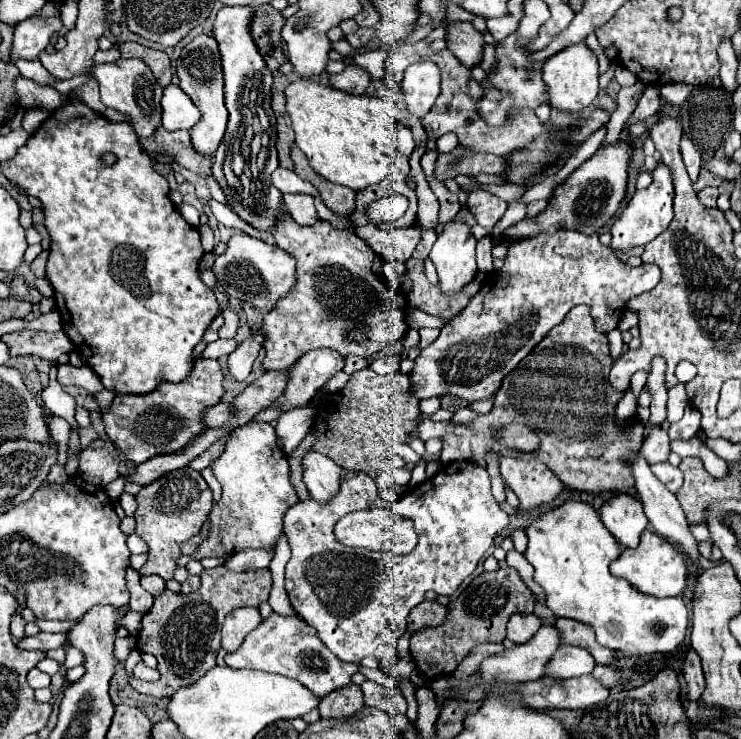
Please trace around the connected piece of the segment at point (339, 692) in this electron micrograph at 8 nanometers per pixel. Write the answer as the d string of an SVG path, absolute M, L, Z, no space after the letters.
M350 683L342 689L336 689L336 691L328 693L322 699L318 711L320 711L320 717L340 719L340 717L352 717L362 707L364 707L364 695L362 695L358 685Z

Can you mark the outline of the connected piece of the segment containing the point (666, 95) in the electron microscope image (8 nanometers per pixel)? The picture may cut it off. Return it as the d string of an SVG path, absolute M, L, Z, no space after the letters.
M664 85L660 89L660 95L664 101L674 101L674 105L680 105L688 99L692 89L694 87L690 87L690 85Z

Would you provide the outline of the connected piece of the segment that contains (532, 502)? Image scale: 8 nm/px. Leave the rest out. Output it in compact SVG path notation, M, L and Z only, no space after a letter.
M506 457L500 461L500 475L520 499L520 511L532 513L544 503L554 501L564 485L542 461L522 461Z

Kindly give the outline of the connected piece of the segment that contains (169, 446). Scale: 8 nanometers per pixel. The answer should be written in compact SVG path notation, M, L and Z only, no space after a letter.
M198 359L192 377L182 383L162 383L148 395L118 395L112 405L102 413L106 433L110 441L124 453L132 463L148 461L156 455L172 455L182 451L190 441L202 435L208 427L204 425L204 409L220 403L224 389L224 373L216 359Z

